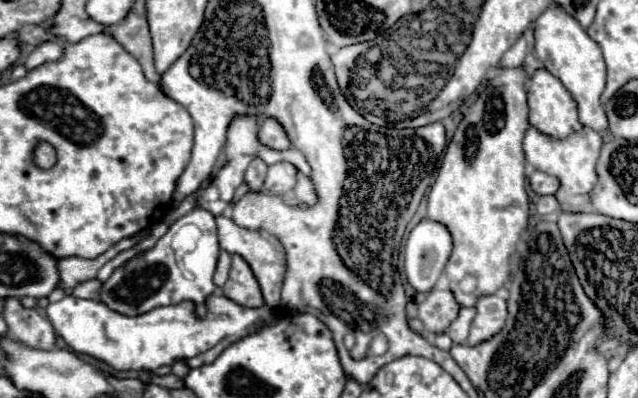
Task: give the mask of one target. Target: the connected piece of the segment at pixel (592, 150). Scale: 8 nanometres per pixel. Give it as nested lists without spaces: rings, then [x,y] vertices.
[[[534,127],[528,129],[526,139],[524,139],[524,153],[526,161],[548,175],[554,175],[560,181],[560,187],[556,191],[556,199],[560,203],[562,213],[586,213],[592,207],[592,189],[598,183],[598,159],[600,159],[600,149],[604,141],[596,131],[590,131],[588,127],[582,127],[574,135],[568,135],[566,139],[552,141],[550,137],[542,135]]]

